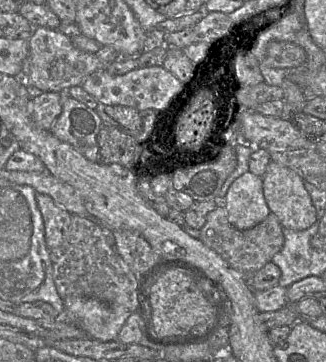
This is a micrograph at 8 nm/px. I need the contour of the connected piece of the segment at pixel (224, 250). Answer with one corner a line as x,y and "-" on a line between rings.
223,205
207,215
204,226
200,229
200,238
207,247
218,253
231,268
249,281
252,277
278,253
284,245
283,227
275,214
271,213
260,224
248,230
233,227
227,217

